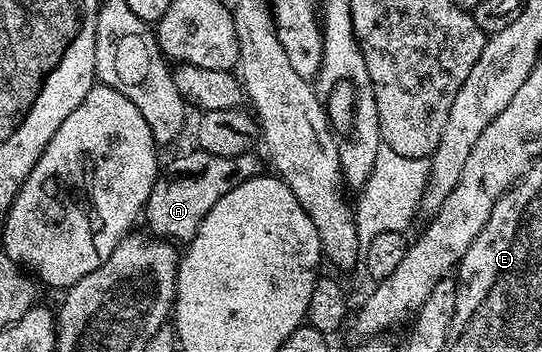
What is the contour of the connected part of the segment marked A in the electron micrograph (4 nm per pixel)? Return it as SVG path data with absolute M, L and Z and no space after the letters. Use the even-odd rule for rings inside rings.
M192 148L192 153L183 153L171 162L166 162L165 171L160 172L153 183L153 191L145 206L146 228L154 236L170 239L172 242L189 243L195 238L195 233L201 227L205 215L233 187L245 183L249 179L260 176L265 169L265 161L248 151L236 157L213 155L204 149Z

